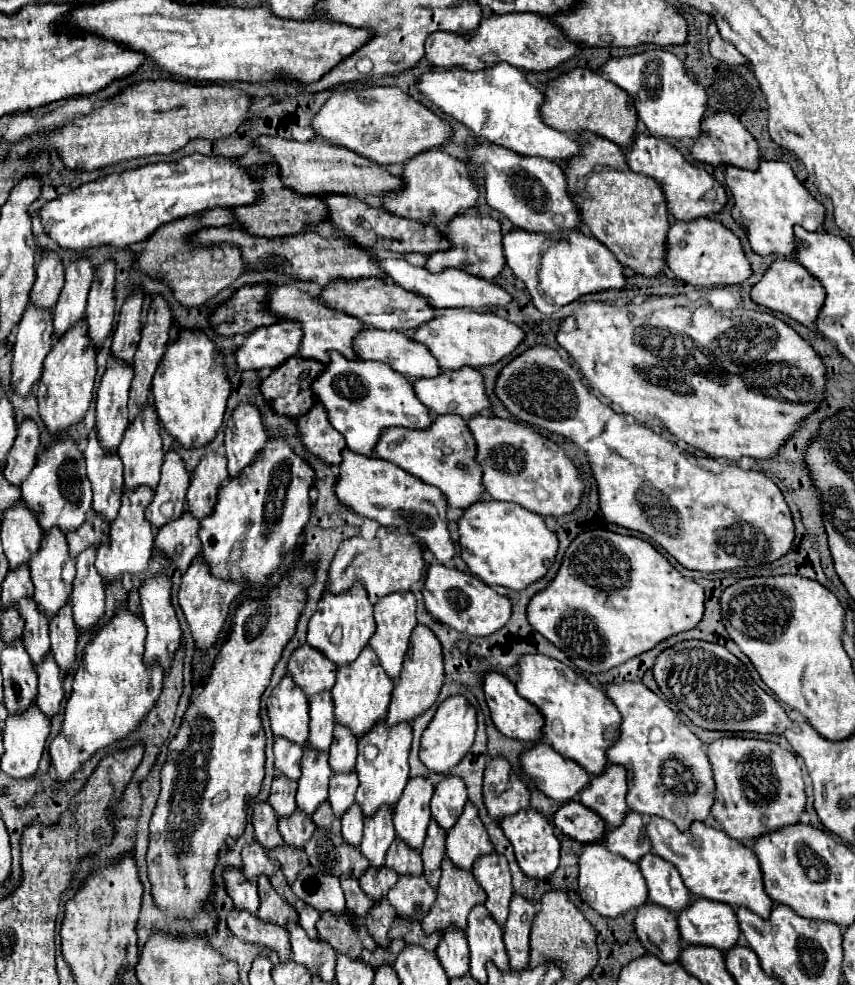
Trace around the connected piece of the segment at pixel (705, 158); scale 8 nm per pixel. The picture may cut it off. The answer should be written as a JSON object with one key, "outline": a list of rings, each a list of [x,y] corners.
{"outline":[[[718,112],[704,118],[704,138],[696,138],[690,152],[696,160],[710,166],[738,166],[738,168],[758,170],[758,164],[762,160],[762,154],[754,136],[740,124],[736,116],[728,112]]]}

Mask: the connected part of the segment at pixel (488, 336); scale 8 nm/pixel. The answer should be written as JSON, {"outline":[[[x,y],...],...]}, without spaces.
{"outline":[[[462,308],[438,310],[438,316],[432,322],[420,326],[414,332],[414,340],[428,346],[428,350],[434,354],[442,370],[460,370],[464,366],[482,368],[498,364],[502,358],[512,354],[522,344],[524,338],[526,332],[506,318],[500,318],[492,312],[476,312]]]}

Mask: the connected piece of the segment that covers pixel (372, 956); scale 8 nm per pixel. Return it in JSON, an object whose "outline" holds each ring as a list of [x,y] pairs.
{"outline":[[[394,940],[388,948],[376,948],[376,950],[364,950],[362,952],[362,960],[370,966],[380,966],[380,964],[392,964],[396,954],[400,952],[400,940]]]}

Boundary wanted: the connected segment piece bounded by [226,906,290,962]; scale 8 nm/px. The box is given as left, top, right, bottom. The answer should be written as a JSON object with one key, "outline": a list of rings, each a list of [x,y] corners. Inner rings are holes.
{"outline":[[[232,906],[228,914],[228,928],[246,942],[258,942],[278,952],[278,960],[286,962],[290,958],[290,938],[284,926],[276,926],[272,922],[260,920],[256,914],[248,910],[240,910]]]}

